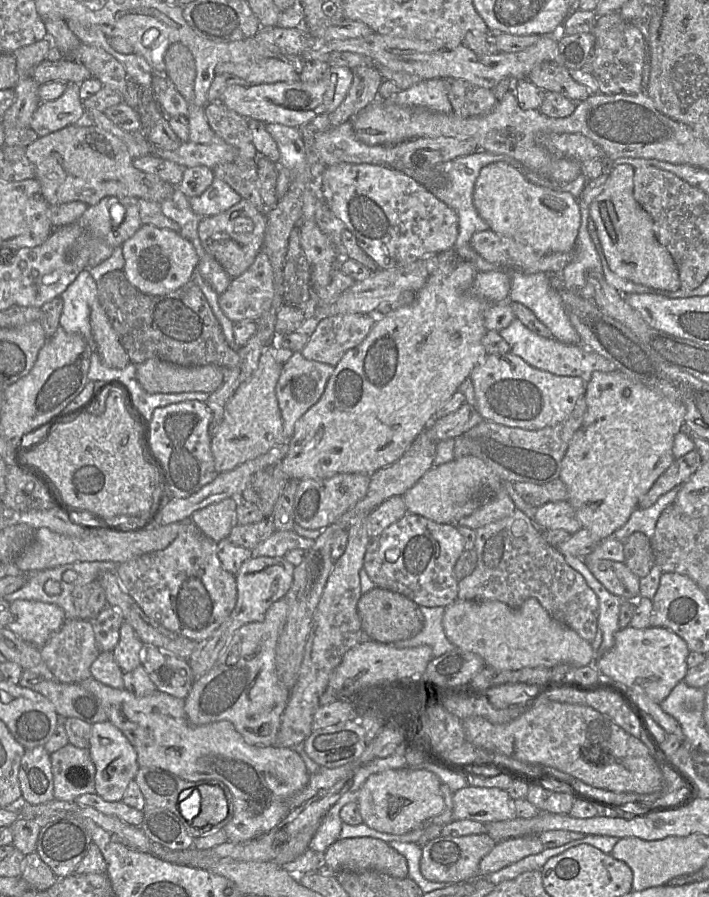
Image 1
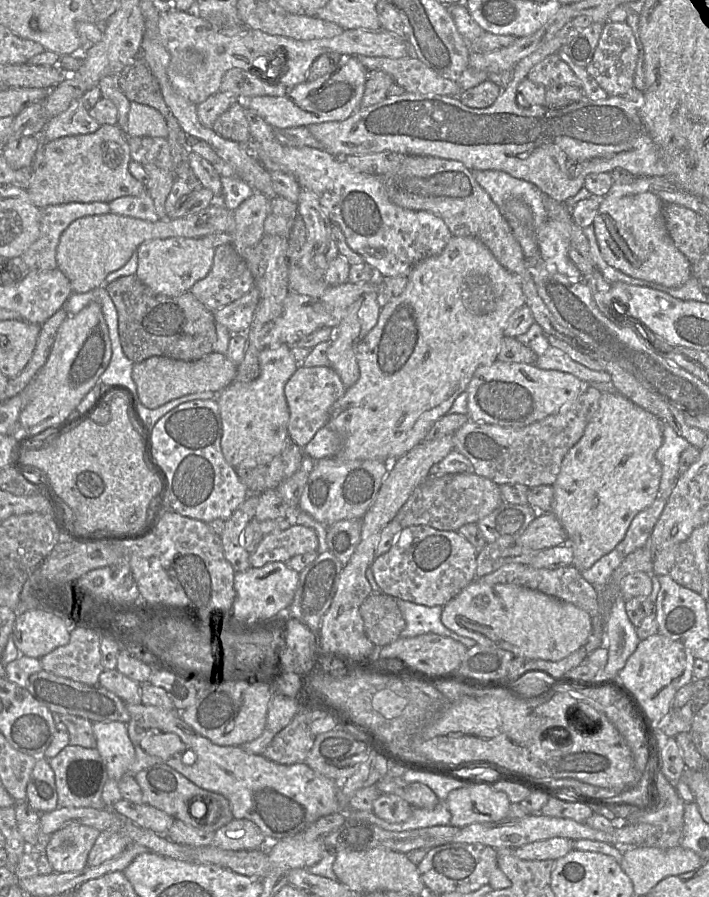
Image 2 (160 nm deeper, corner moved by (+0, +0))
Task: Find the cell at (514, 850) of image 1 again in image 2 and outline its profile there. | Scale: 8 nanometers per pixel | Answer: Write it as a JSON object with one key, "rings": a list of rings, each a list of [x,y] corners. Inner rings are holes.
{"rings":[[[553,837],[525,844],[513,849],[514,854],[522,860],[557,860],[573,849],[568,838]]]}

